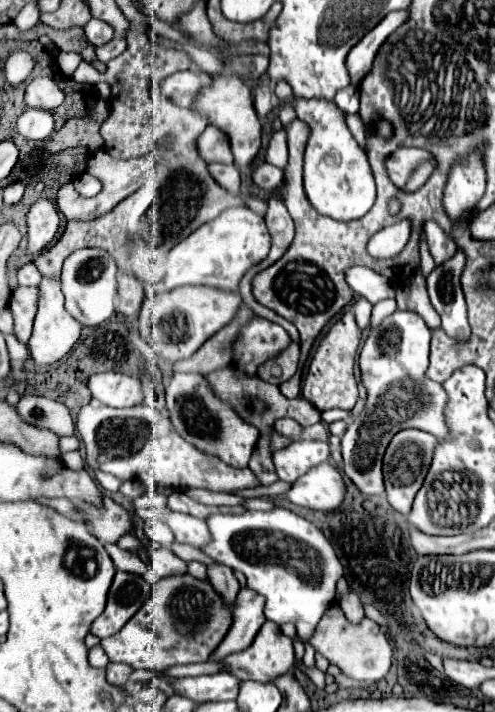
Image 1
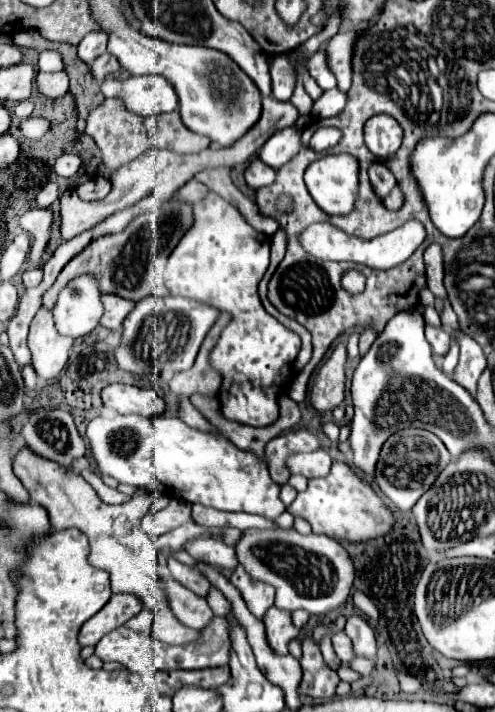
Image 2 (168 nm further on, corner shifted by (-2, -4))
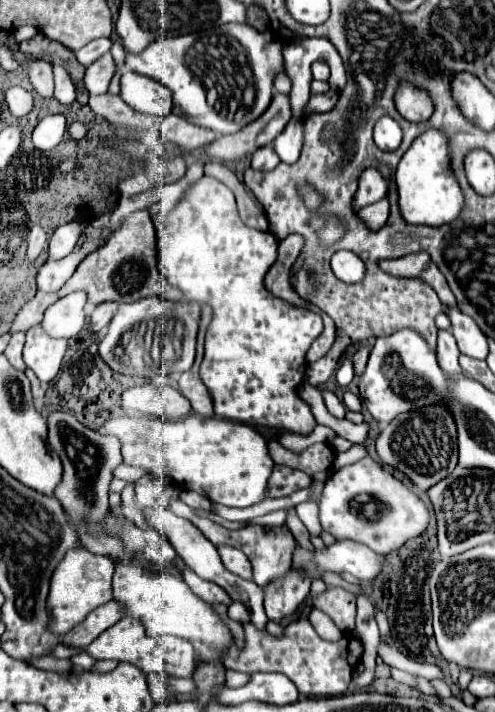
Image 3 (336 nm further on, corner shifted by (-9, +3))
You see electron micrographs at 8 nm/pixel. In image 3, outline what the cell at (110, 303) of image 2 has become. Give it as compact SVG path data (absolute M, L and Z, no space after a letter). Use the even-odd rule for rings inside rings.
M103 302L103 304L97 304L95 310L89 316L89 330L97 332L97 334L105 332L117 308L119 308L119 302Z

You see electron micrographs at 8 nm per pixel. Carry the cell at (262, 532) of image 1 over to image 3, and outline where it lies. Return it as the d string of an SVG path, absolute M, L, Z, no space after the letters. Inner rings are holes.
M337 540L323 550L307 550L297 544L293 552L293 570L309 580L321 580L323 572L349 572L365 582L379 574L379 562L383 556L353 540Z

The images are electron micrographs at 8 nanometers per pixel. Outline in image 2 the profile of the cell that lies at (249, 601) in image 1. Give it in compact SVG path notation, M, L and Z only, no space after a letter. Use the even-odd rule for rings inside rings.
M234 569L234 573L230 575L230 581L242 593L248 609L258 619L262 619L266 609L274 605L272 585L264 585L262 581L252 581L252 577L248 577L248 573L244 573L244 569Z

